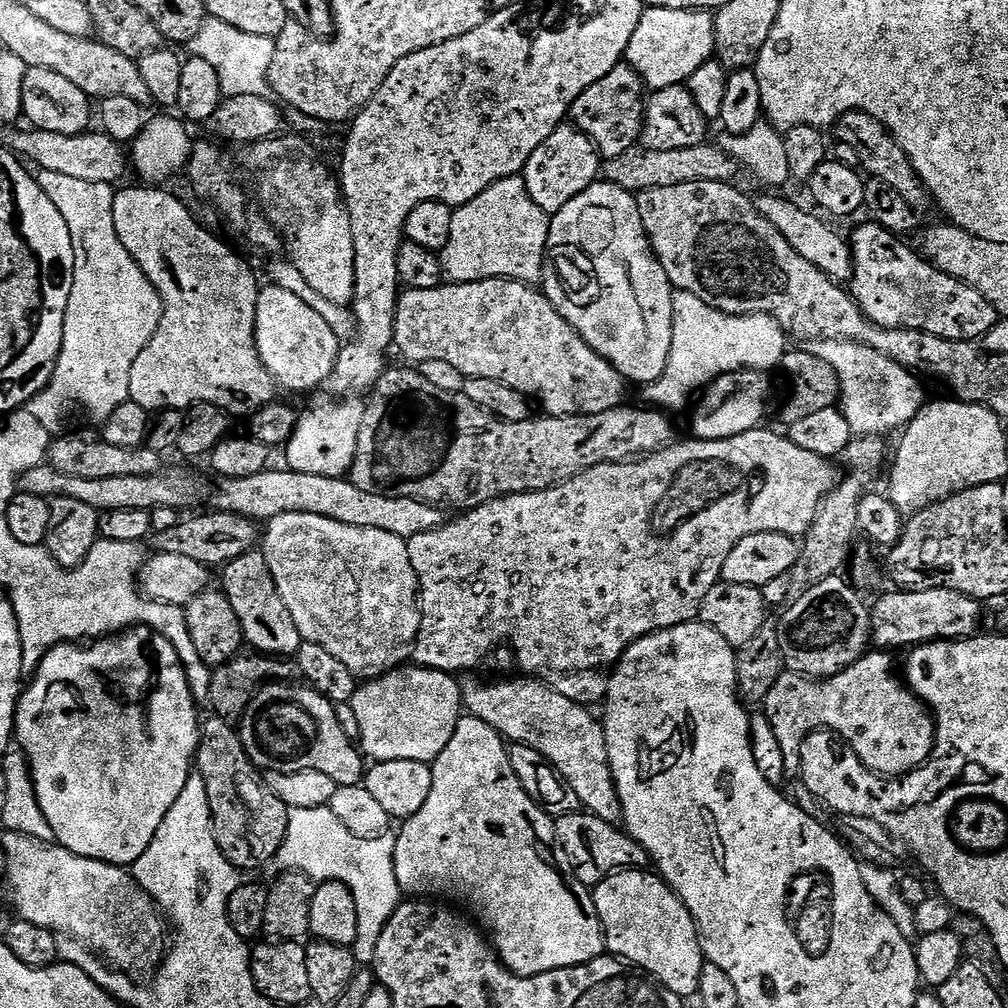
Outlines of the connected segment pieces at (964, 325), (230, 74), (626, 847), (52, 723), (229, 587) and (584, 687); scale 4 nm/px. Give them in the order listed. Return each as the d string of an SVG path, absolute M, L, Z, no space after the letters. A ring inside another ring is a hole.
M864 222L850 235L850 295L867 320L883 328L922 330L943 340L977 340L998 323L994 306L974 286L950 278L904 243L896 233L871 222Z
M207 19L192 39L190 45L191 55L206 58L214 71L218 73L218 82L222 86L222 94L237 96L238 94L258 94L268 96L268 71L270 58L274 58L275 39L262 34L246 34L234 26L221 20Z
M587 810L568 812L565 816L555 817L556 847L568 869L578 878L578 882L595 886L608 876L625 870L644 870L650 861L646 850L627 831L615 824L607 824L602 818Z
M137 624L134 628L126 628L123 632L96 638L91 642L56 644L44 655L21 691L20 701L16 703L14 740L17 745L20 743L19 751L28 759L38 806L42 806L42 814L46 814L46 822L50 822L50 830L59 847L82 858L94 858L98 862L121 866L131 866L138 858L142 858L142 854L146 854L150 842L154 842L154 834L158 834L158 826L162 826L162 818L166 818L170 806L178 802L178 794L182 794L188 777L193 775L202 723L201 717L196 717L196 704L198 700L188 685L188 674L178 658L178 650L174 650L174 646L161 632L154 631L147 624Z
M253 550L234 558L223 565L222 572L222 590L230 598L234 614L238 614L247 647L266 656L295 657L302 643L300 631L294 626L294 618L290 618L290 610L286 610L286 602L282 602L282 594L278 594L263 551Z
M768 426L721 440L697 440L687 438L679 444L673 442L657 452L649 452L643 458L622 464L599 464L587 468L582 474L570 478L564 484L556 484L541 492L523 492L503 496L486 502L477 508L469 508L457 520L446 522L443 527L414 534L408 540L410 562L420 581L420 629L412 660L419 667L432 668L435 672L461 674L467 668L479 669L491 652L507 642L516 651L516 662L521 673L535 678L553 688L558 694L570 698L576 704L599 705L608 695L608 677L616 663L624 657L624 651L643 636L673 628L679 624L691 624L699 617L700 607L715 584L721 583L722 566L726 557L742 538L750 534L777 532L793 538L803 537L810 530L816 512L824 497L838 480L832 469L832 460L824 460L810 450L802 450L788 440L787 435L771 432Z

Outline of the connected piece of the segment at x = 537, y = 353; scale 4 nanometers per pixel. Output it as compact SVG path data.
M479 280L469 284L444 282L434 289L401 291L396 301L394 348L413 365L435 360L446 362L465 378L492 380L509 388L517 397L529 396L537 400L549 416L602 414L625 403L624 377L578 335L562 314L558 314L539 287L522 280Z

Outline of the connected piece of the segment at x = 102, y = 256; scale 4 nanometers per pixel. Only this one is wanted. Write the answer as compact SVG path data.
M40 172L40 188L58 206L66 226L70 226L70 242L74 246L74 282L64 315L64 345L60 347L60 356L56 359L56 368L48 381L46 397L60 412L76 412L81 408L92 416L107 418L120 404L130 400L130 370L158 330L164 307L154 286L142 274L138 262L130 258L126 246L118 238L114 226L113 185L102 182L82 182L82 178L69 178L66 174Z

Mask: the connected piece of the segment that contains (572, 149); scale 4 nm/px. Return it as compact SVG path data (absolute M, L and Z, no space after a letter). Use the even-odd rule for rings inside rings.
M565 122L550 134L550 138L546 138L546 142L542 142L542 146L538 146L538 150L534 150L534 154L530 154L522 175L530 198L534 198L543 212L554 214L562 210L566 202L578 198L578 194L597 183L601 172L602 157L595 144L586 134Z

